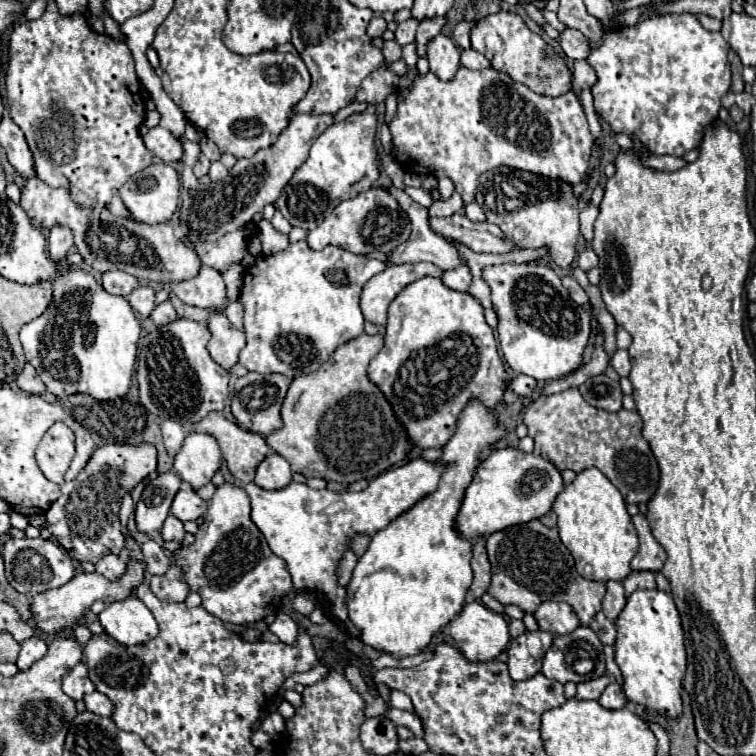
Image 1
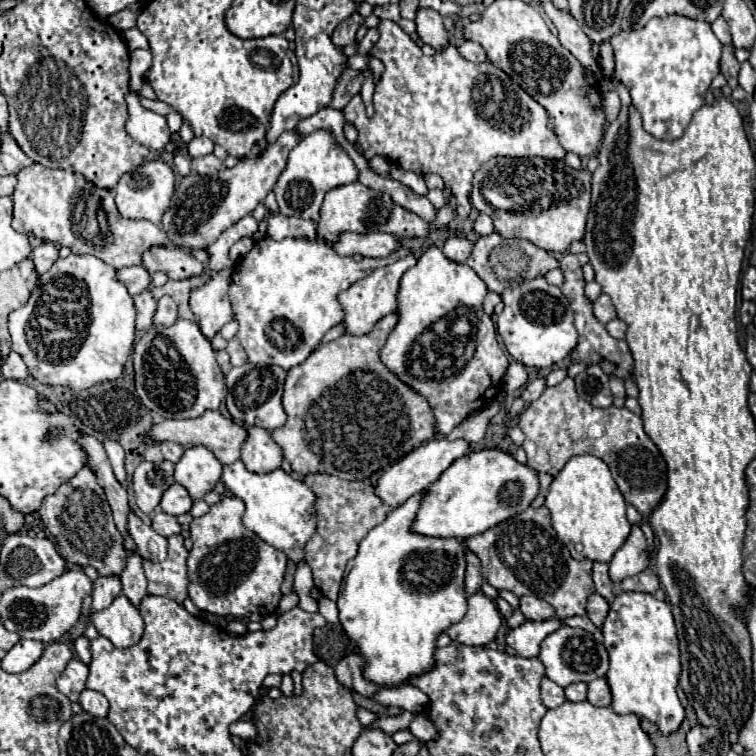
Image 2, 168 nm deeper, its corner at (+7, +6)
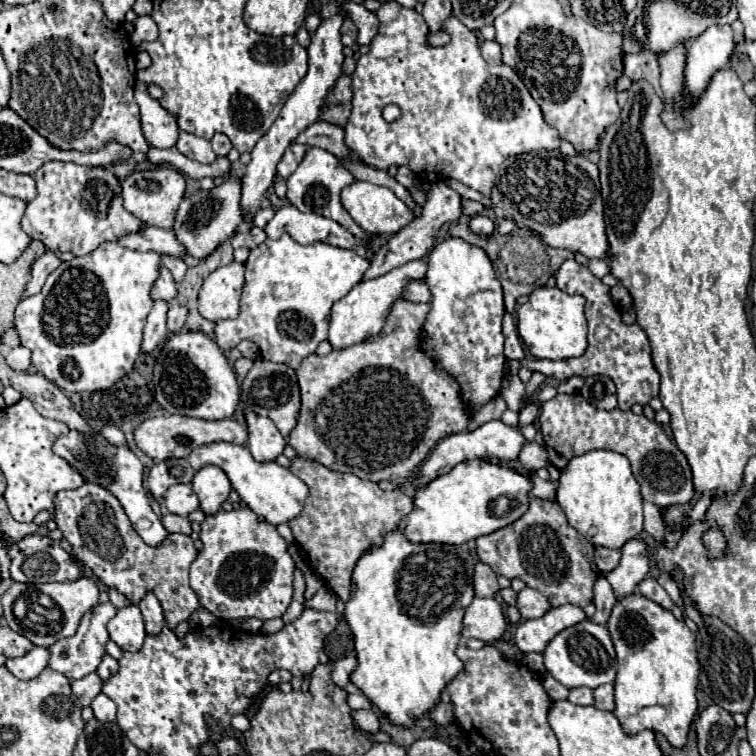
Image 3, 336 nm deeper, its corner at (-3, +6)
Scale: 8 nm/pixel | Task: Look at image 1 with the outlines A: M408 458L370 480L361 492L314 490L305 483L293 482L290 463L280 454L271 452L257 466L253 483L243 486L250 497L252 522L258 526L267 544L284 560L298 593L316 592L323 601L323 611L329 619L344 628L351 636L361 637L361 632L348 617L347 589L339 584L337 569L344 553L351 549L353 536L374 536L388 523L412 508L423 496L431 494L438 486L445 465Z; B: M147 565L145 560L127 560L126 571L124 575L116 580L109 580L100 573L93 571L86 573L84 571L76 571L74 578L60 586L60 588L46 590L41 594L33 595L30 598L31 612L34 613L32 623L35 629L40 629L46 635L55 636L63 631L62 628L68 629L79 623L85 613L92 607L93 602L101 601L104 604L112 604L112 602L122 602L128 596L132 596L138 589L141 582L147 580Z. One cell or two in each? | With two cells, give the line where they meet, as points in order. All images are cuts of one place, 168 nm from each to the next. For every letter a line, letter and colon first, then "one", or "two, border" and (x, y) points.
A: two, border (292, 481), (280, 489), (264, 489), (253, 483)
B: one

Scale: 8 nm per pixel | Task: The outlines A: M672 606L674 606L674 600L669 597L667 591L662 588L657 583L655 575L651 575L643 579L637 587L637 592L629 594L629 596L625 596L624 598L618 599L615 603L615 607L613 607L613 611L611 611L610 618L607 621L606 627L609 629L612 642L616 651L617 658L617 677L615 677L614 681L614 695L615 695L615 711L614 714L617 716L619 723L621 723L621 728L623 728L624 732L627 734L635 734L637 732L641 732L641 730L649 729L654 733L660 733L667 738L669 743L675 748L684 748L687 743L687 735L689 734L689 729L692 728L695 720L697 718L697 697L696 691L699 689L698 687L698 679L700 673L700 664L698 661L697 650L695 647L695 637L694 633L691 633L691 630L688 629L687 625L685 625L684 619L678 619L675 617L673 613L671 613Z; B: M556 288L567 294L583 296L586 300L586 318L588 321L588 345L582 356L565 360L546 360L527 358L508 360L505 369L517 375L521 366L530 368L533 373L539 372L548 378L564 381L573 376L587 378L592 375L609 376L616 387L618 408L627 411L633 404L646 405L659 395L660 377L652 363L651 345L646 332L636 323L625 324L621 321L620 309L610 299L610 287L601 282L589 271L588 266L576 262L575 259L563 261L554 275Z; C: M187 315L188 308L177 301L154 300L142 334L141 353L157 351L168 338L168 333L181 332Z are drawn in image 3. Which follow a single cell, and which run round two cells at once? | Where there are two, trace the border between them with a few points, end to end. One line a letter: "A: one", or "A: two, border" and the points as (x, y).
A: two, border (637, 592), (654, 601), (670, 611)
B: one
C: two, border (169, 303), (165, 317), (165, 327), (168, 332)

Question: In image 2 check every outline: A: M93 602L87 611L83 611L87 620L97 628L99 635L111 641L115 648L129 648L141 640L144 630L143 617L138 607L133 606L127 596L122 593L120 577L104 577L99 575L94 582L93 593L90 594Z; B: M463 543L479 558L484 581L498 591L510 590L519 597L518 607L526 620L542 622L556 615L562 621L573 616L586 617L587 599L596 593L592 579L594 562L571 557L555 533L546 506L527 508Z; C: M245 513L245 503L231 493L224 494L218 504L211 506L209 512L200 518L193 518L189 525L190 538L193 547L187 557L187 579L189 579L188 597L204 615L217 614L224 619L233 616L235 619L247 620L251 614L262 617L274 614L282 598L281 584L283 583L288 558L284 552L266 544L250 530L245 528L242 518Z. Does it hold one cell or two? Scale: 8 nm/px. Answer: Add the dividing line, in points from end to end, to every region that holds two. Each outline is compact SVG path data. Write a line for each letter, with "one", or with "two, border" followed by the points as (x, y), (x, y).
A: two, border (121, 592), (106, 607), (100, 609), (89, 621)
B: two, border (519, 597), (528, 594), (536, 595), (550, 605), (555, 615)
C: one

